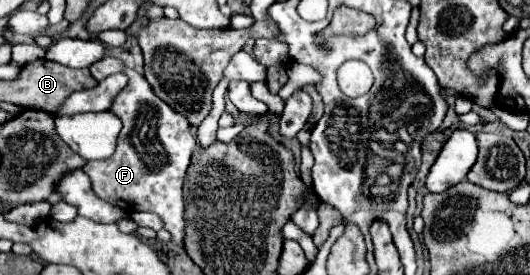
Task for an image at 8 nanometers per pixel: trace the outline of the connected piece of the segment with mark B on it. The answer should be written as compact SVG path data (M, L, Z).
M37 59L23 67L23 107L59 111L63 99L81 89L95 87L89 69L71 69L47 59Z

